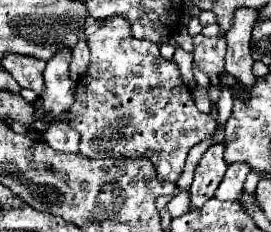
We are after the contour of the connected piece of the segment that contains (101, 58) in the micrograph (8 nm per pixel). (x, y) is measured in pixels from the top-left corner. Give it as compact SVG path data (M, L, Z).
M108 17L106 23L94 35L88 37L88 47L90 67L76 85L74 105L70 109L72 127L80 133L80 153L92 159L104 155L148 157L154 163L162 181L176 183L182 173L182 165L186 161L188 151L204 137L216 131L216 121L194 107L190 91L178 75L176 63L164 59L156 43L136 39L124 17Z

